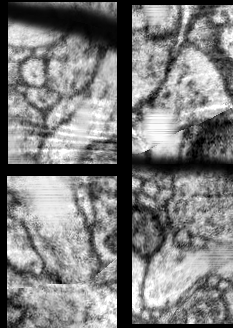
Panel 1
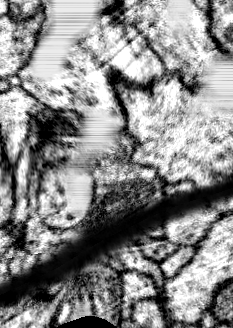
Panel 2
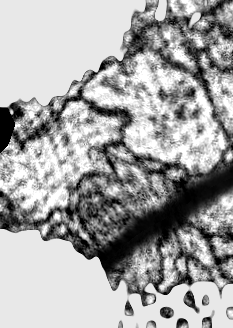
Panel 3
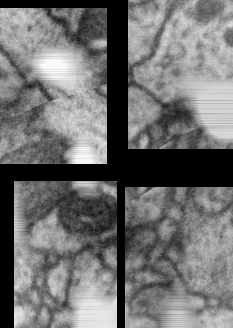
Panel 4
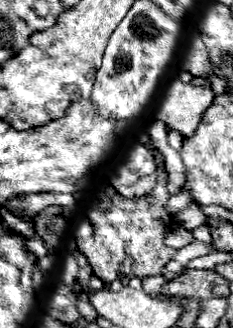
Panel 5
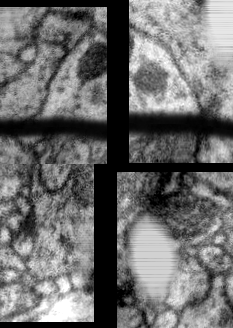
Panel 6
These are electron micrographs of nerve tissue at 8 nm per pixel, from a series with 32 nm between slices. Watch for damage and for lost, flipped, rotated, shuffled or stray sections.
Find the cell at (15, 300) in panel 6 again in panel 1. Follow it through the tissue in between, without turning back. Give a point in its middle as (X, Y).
(144, 232)

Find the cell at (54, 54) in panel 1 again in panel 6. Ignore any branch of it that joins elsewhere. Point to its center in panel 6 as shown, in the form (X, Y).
(190, 282)

